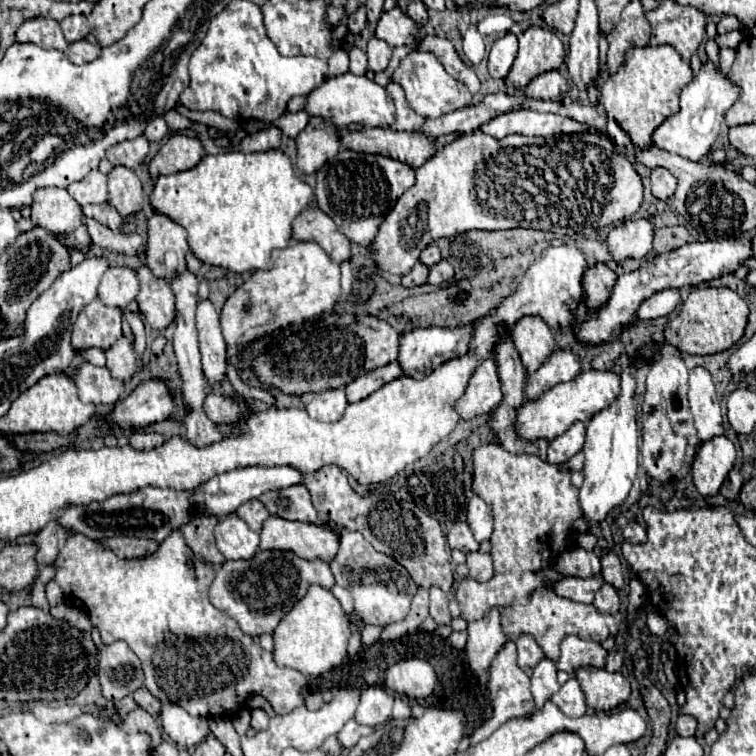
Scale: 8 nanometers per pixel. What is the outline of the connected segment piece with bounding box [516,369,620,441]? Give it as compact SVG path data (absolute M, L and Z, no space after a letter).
M590 369L590 371L574 377L572 381L554 385L540 399L526 401L522 405L522 409L518 411L516 429L518 429L520 437L524 437L528 441L536 441L536 439L550 441L550 439L562 435L576 421L590 421L590 417L594 417L596 413L606 409L606 405L614 403L618 393L620 393L620 381L614 371Z

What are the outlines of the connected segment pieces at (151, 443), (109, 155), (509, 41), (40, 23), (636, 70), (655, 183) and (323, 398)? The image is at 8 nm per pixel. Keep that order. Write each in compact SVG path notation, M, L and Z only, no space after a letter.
M136 431L130 435L130 445L138 451L150 451L158 445L164 443L164 437L158 435L158 433L142 433L142 431Z
M144 135L132 139L132 141L122 141L106 151L106 159L112 165L124 165L128 169L136 169L148 155L148 139Z
M506 33L506 35L498 37L490 49L488 73L492 77L504 79L508 75L514 59L516 59L516 53L518 53L518 39L514 33Z
M34 17L30 21L24 21L16 31L16 41L36 43L44 49L68 49L68 41L64 39L58 21L48 17Z
M658 45L658 47L634 47L626 51L626 61L618 69L618 73L610 75L608 81L600 87L600 103L608 117L612 117L624 133L630 137L630 141L638 149L652 147L652 133L666 121L670 115L674 115L680 99L680 91L684 85L692 81L692 69L688 63L680 59L674 47L670 45Z
M662 167L654 169L650 181L652 181L652 195L662 201L668 201L676 191L676 177L668 169Z
M338 387L338 389L328 389L324 393L316 393L306 403L306 411L312 419L318 421L338 421L342 419L346 405L348 401L346 401L344 387Z

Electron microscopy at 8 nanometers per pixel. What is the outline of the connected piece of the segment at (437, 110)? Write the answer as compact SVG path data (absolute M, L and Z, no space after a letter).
M412 51L408 53L398 69L394 71L392 75L392 81L400 83L406 91L406 99L410 103L410 107L428 117L428 119L436 119L436 117L442 117L446 113L452 113L456 109L462 109L466 105L470 105L470 91L464 83L456 81L454 77L450 77L444 67L440 65L440 61L432 55L432 53L422 53L422 51Z

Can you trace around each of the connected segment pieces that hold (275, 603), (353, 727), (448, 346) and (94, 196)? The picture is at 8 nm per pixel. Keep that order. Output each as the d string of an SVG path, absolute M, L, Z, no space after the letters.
M258 551L250 559L224 561L216 573L208 589L210 603L234 617L246 635L272 633L282 617L306 595L310 585L320 585L324 589L334 587L334 575L326 561L306 561L290 551Z
M350 719L350 721L344 725L344 729L338 733L338 739L340 739L342 747L352 749L352 747L358 743L360 737L370 735L372 731L374 731L374 729L370 729L370 727L366 727L366 725L358 725L354 719Z
M460 325L460 327L428 327L428 329L414 329L410 333L404 333L400 337L400 355L398 355L398 363L404 369L404 373L408 377L414 379L422 379L426 375L430 375L438 365L454 359L454 357L462 357L468 351L468 343L472 339L474 333L474 325Z
M92 169L82 181L68 185L68 193L78 201L78 205L106 203L108 201L106 175L102 175L98 169Z

